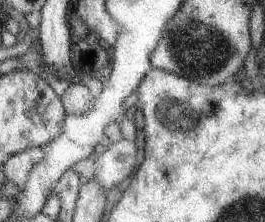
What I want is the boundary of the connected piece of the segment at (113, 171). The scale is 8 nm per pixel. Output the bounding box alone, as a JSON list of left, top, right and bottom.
[95,138,137,191]

